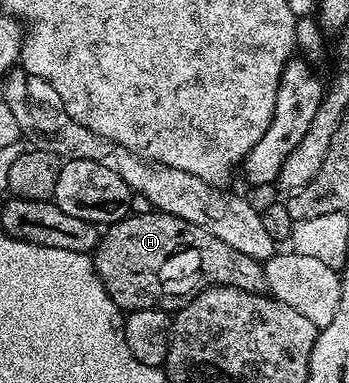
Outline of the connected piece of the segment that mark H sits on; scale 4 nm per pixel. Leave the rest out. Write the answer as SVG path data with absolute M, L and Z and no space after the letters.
M154 210L149 214L128 214L124 220L106 225L93 249L93 263L109 298L124 313L162 305L166 296L187 298L212 286L267 292L260 261L225 246L221 238L193 222L185 222L185 218Z

